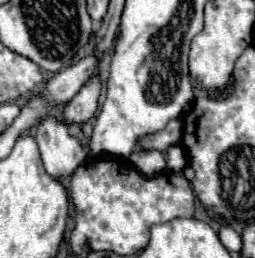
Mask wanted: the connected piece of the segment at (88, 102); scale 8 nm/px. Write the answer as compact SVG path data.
M94 74L88 84L84 84L84 88L64 106L62 110L62 120L64 124L84 124L88 122L96 110L98 110L98 96L100 96L100 88L102 88L102 82L100 82L100 76Z

